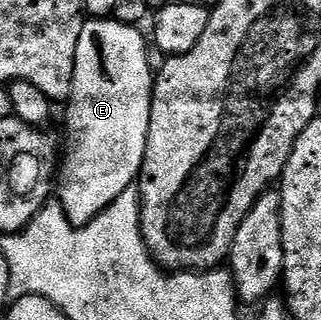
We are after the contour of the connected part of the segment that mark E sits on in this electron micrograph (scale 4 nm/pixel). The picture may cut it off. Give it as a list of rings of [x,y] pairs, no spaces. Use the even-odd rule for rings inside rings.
[[[89,20],[79,36],[79,48],[75,48],[73,87],[64,107],[65,142],[63,138],[63,153],[55,179],[56,197],[73,226],[86,226],[95,220],[95,216],[103,213],[128,186],[138,181],[141,173],[155,77],[151,50],[145,47],[141,32],[136,26],[124,26],[116,20]]]

